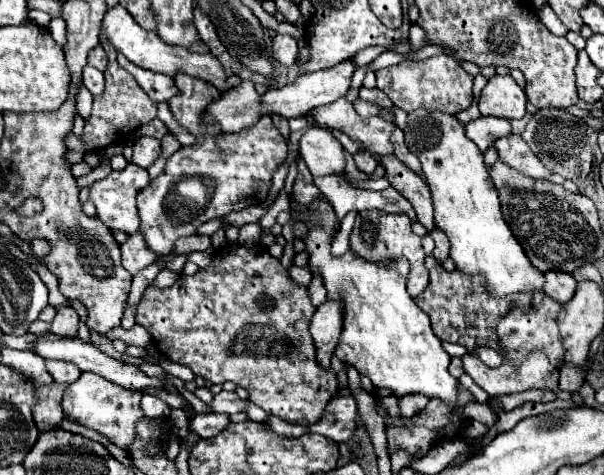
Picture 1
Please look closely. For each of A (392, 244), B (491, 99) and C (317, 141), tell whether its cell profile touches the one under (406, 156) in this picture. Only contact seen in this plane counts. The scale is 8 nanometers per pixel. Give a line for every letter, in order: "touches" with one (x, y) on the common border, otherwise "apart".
A: apart
B: apart
C: apart

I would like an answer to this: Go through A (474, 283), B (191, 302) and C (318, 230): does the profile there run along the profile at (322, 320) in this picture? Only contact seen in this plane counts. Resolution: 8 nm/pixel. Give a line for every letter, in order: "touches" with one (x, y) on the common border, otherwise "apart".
A: apart
B: touches (314, 342)
C: touches (343, 320)

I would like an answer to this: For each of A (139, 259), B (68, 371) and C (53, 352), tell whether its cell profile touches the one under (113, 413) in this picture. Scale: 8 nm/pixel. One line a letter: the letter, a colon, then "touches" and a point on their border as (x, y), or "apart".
A: apart
B: touches (75, 381)
C: touches (111, 380)

